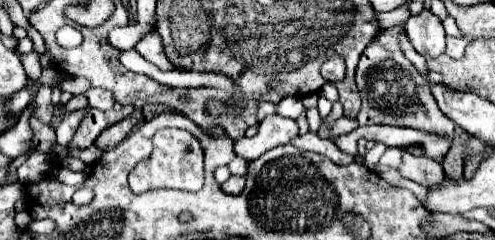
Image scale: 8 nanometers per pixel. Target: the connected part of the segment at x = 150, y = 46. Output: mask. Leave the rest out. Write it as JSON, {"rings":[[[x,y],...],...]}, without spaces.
{"rings":[[[154,31],[154,33],[150,33],[150,35],[146,35],[138,45],[136,45],[136,51],[144,57],[144,59],[148,59],[150,63],[154,63],[156,67],[160,67],[162,71],[172,71],[172,69],[178,69],[178,67],[174,67],[170,61],[168,61],[168,57],[164,55],[164,47],[162,47],[162,39],[160,39],[160,35]]]}

